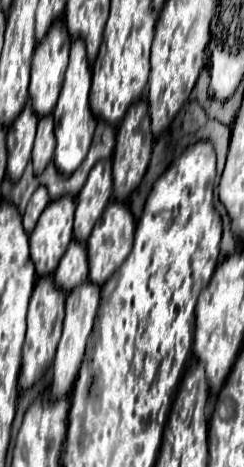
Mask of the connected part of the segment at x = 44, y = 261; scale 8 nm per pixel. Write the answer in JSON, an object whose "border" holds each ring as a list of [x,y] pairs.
{"border":[[[61,197],[47,205],[29,237],[31,259],[39,277],[51,277],[73,239],[75,201]]]}

